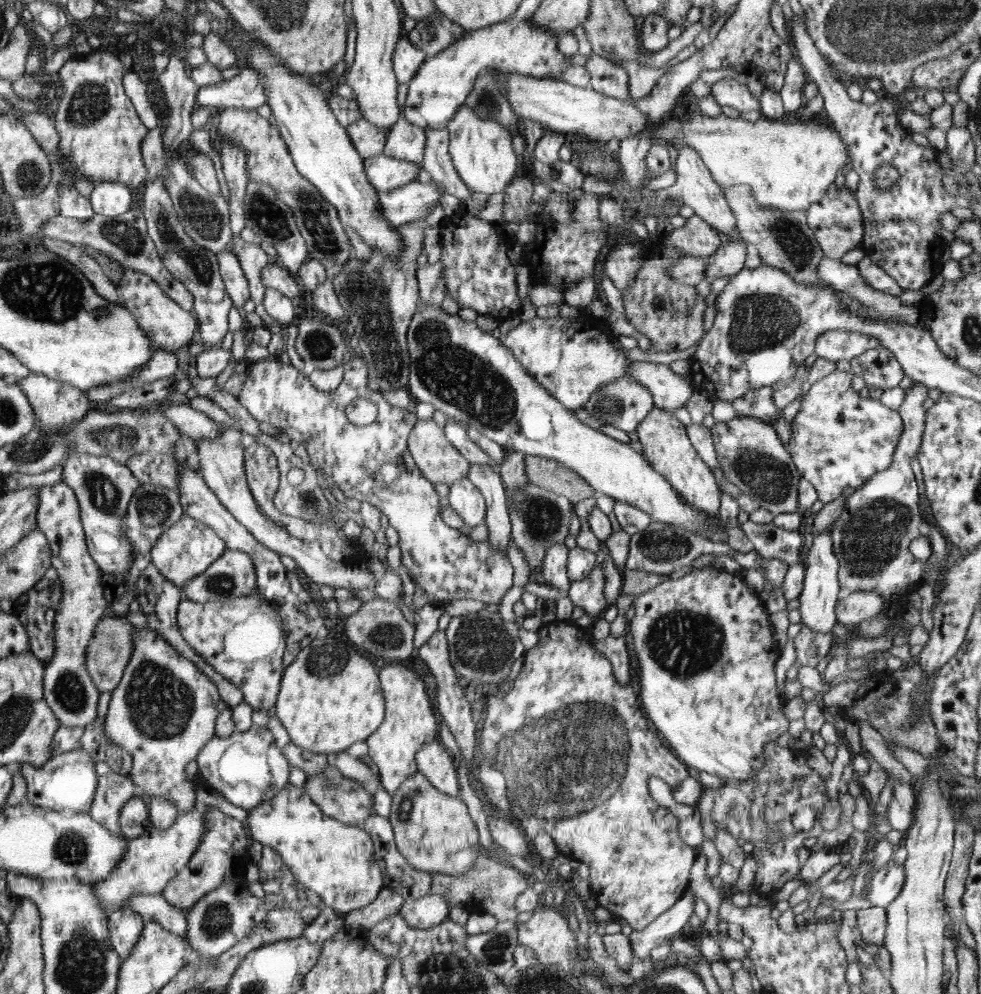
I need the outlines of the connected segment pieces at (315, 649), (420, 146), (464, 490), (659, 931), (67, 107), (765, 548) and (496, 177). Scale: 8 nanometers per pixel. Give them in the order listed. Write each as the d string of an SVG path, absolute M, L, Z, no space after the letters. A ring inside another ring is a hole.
M322 626L318 630L317 639L304 648L286 667L282 689L279 691L274 707L293 744L305 751L332 755L345 751L354 742L366 740L379 728L385 717L385 699L383 691L380 690L378 674L368 657L360 656L354 648L348 648L348 658L346 658L346 646L352 646L352 644L330 640L328 645L326 636L329 632L325 626Z
M400 116L395 128L387 134L387 142L383 154L389 158L412 162L422 166L426 157L427 132Z
M468 477L453 482L449 486L449 505L458 512L462 520L470 526L484 523L487 506L484 506L483 493Z
M688 890L668 910L656 917L654 922L642 930L629 934L630 944L636 958L648 958L650 951L665 945L676 932L682 931L690 916L694 914L694 893Z
M103 48L80 58L72 57L59 70L62 85L68 80L76 91L65 94L63 90L57 112L53 112L60 138L58 150L62 154L62 159L56 163L57 186L75 188L73 182L86 178L95 184L115 181L140 187L150 175L146 172L142 154L143 140L150 130L150 122L140 118L123 90L123 78L128 72L126 64L119 61L118 56ZM64 162L68 162L68 169L62 167Z
M750 520L739 524L748 540L753 542L754 550L764 559L777 558L788 565L802 561L804 538L801 531L787 531L773 523L757 524Z
M463 105L446 128L449 131L449 154L458 177L478 194L502 194L515 180L516 154L512 150L510 132L494 119L478 116L472 108Z

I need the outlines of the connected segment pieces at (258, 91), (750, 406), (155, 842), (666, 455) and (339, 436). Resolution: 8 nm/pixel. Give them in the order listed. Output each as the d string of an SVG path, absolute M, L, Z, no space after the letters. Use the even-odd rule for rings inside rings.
M250 67L241 68L238 75L216 84L199 87L199 106L207 106L217 111L227 108L255 110L267 104L265 82Z
M768 386L748 390L744 396L737 398L732 403L738 415L754 419L775 419L781 413L773 401L773 389Z
M195 783L194 791L196 791L196 802L199 806L184 814L179 814L172 826L166 830L158 830L151 825L148 832L129 840L126 856L120 865L116 866L116 870L106 880L92 884L93 888L96 888L96 895L99 896L99 902L102 903L106 913L112 908L126 906L130 898L138 895L163 895L167 884L186 868L195 850L198 849L203 834L207 832L207 810L204 806L214 806L230 817L240 818L240 822L247 821L248 811L240 806L234 806L219 792L210 790L200 783Z
M654 407L637 428L643 446L643 457L685 498L687 503L698 507L712 517L718 515L721 490L714 479L712 469L698 456L689 439L686 426L682 425L670 411Z
M360 356L356 357L348 357L345 363L344 375L342 381L339 384L339 387L330 392L318 391L312 383L308 380L307 372L300 372L296 367L291 365L291 363L284 364L278 362L278 360L274 360L272 358L268 360L260 360L258 362L246 363L243 368L246 369L247 378L240 390L240 393L237 396L239 403L245 408L245 410L254 418L256 421L260 422L269 422L276 428L282 429L282 433L288 434L291 440L297 440L298 442L302 442L306 446L306 450L308 452L308 456L310 457L310 463L313 464L316 472L317 466L320 466L322 470L324 470L324 476L326 478L326 482L328 486L330 486L330 490L333 484L336 484L340 490L345 494L348 498L356 498L356 500L368 501L372 506L375 506L379 511L388 518L389 525L398 532L399 536L399 547L401 550L401 564L404 564L410 572L412 572L413 576L416 579L417 585L425 590L429 604L434 607L443 607L446 606L451 600L460 600L463 598L473 598L474 600L481 600L487 605L500 603L501 598L509 592L510 588L513 585L513 564L506 560L506 556L504 556L504 551L499 551L491 546L489 540L482 540L481 542L474 541L470 539L467 534L463 534L459 529L450 528L443 520L442 515L440 514L440 502L438 502L438 494L436 494L436 490L434 490L434 483L430 484L430 480L422 473L419 469L418 464L414 464L415 460L412 460L413 455L408 447L408 438L411 434L412 428L412 418L414 418L414 424L416 424L416 414L412 414L412 412L408 412L407 409L403 408L394 408L392 403L388 406L388 401L385 398L382 398L378 392L370 392L368 388L368 369L367 362L361 358ZM360 397L370 398L371 401L377 405L377 410L379 414L377 415L376 420L372 423L371 426L360 427L356 426L354 423L350 422L350 418L347 415L347 406L350 402L356 400Z

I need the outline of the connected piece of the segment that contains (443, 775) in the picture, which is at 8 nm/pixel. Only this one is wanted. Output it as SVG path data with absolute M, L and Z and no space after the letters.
M440 740L432 742L419 750L418 770L438 790L448 796L458 798L458 784L456 784L456 773L452 766L450 754L444 750Z

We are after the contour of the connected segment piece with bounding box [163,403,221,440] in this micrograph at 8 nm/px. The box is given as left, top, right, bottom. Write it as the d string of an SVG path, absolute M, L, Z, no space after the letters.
M171 404L164 410L164 416L172 421L180 433L190 438L217 438L221 432L219 424L206 414L194 410L189 404Z

